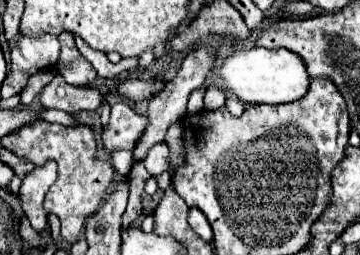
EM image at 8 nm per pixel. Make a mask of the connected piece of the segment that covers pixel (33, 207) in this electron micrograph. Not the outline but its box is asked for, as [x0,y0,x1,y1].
[20,163,56,231]

